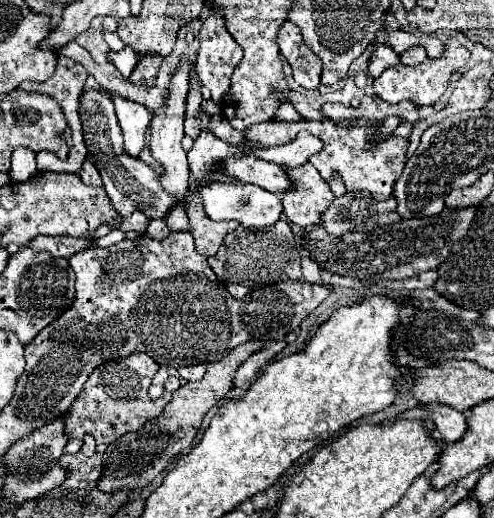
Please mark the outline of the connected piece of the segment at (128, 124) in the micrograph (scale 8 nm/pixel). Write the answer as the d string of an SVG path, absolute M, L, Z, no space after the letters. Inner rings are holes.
M103 90L115 104L115 114L119 120L119 126L123 130L123 138L125 138L125 150L129 152L129 156L139 156L139 152L145 146L145 132L147 126L151 122L151 114L145 106L125 100L121 96L109 94L107 90Z

